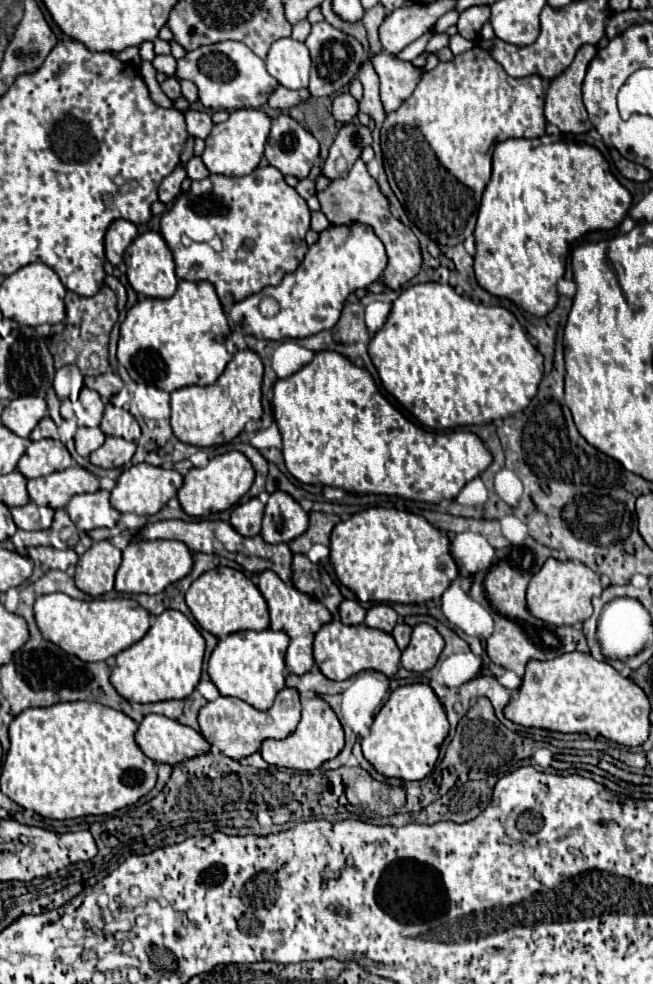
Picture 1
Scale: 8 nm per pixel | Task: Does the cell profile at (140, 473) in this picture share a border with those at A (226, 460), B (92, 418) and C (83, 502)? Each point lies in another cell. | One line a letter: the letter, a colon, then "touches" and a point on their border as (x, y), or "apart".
A: touches (181, 486)
B: apart
C: touches (113, 506)

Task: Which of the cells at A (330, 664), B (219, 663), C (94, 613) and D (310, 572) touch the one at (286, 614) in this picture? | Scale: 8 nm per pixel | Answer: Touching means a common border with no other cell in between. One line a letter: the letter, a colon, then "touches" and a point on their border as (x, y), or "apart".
A: touches (313, 639)
B: touches (287, 646)
C: apart
D: touches (315, 598)

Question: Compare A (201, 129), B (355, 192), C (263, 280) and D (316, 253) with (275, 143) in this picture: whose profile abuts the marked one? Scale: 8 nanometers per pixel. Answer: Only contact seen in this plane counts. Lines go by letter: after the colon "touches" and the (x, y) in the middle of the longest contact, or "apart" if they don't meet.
A: apart
B: apart
C: touches (277, 169)
D: apart

